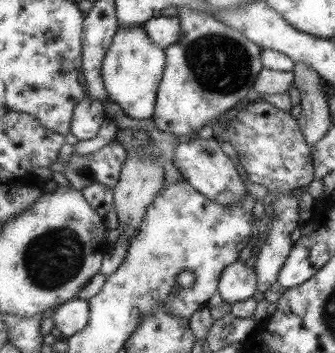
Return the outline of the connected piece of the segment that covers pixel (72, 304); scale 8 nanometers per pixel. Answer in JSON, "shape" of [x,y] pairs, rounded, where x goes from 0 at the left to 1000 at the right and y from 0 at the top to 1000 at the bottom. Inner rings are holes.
{"shape":[[[227,844],[161,875],[152,904],[188,952],[215,955],[266,912],[263,850]]]}

